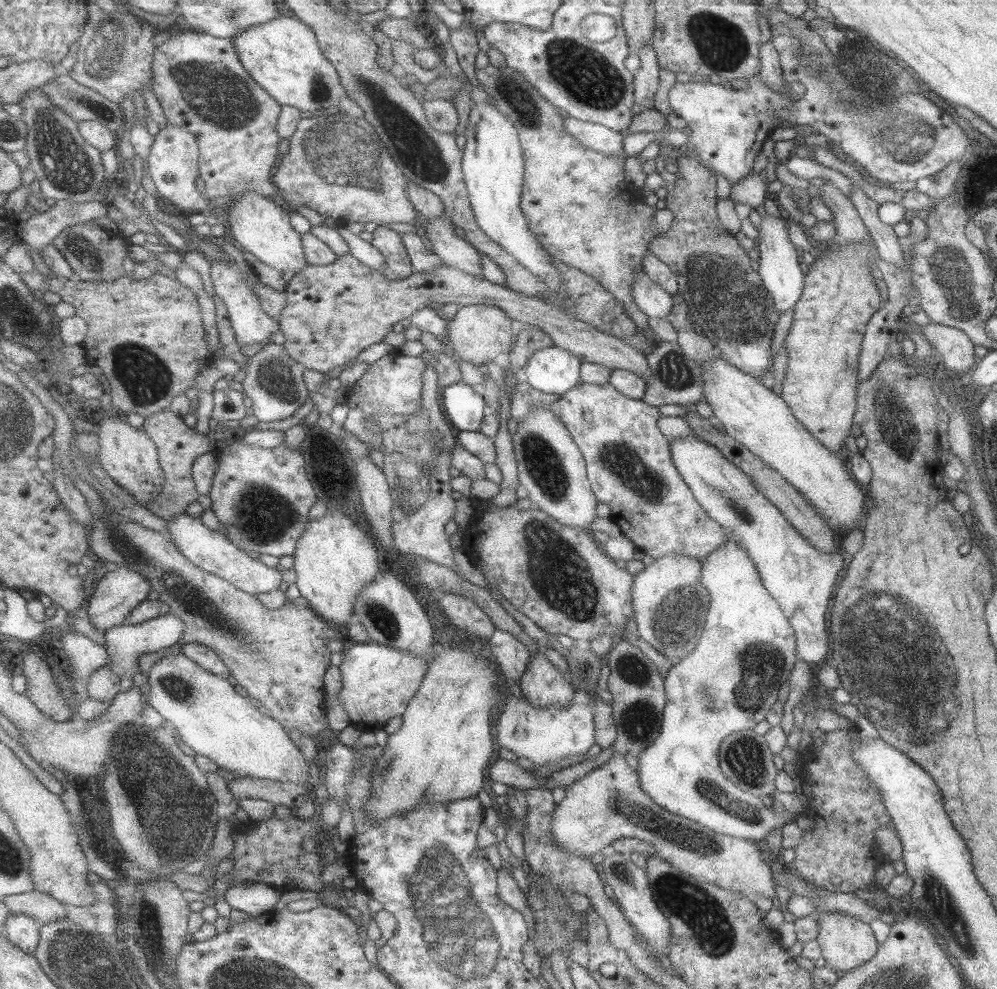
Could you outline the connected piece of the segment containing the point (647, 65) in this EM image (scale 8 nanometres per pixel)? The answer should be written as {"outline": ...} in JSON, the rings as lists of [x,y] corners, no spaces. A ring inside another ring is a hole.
{"outline":[[[650,42],[639,52],[640,67],[634,71],[633,102],[641,108],[653,109],[653,94],[658,88],[659,67]]]}

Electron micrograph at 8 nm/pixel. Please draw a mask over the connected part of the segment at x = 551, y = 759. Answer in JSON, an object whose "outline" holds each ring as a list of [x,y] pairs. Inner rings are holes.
{"outline":[[[510,694],[504,700],[504,711],[498,715],[496,724],[497,741],[500,747],[512,751],[517,758],[529,759],[534,763],[535,769],[541,766],[555,765],[557,762],[569,761],[575,756],[581,756],[589,750],[589,746],[595,744],[593,740],[593,716],[587,710],[587,704],[580,705],[571,700],[569,706],[551,705],[547,708],[536,707],[527,697],[518,698]]]}

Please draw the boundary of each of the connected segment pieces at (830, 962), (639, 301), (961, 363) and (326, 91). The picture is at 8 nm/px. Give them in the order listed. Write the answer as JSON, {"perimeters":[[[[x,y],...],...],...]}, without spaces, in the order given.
{"perimeters":[[[[825,909],[815,910],[812,914],[818,926],[815,939],[826,966],[845,972],[861,966],[876,953],[878,945],[865,921],[842,912],[826,911]]],[[[644,269],[633,274],[630,288],[633,302],[643,314],[666,320],[666,314],[670,313],[668,310],[672,303],[671,295],[665,292],[664,288],[649,280]]],[[[931,321],[917,329],[941,355],[945,371],[954,377],[965,379],[977,364],[977,358],[972,351],[974,344],[962,330]]],[[[279,15],[231,39],[249,74],[279,104],[295,106],[305,115],[344,111],[349,116],[364,116],[361,105],[348,95],[338,70],[321,52],[317,33],[299,17]]]]}

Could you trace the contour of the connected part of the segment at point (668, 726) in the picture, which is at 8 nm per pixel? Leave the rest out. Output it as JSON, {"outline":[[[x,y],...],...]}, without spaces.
{"outline":[[[730,536],[701,561],[698,579],[701,586],[709,593],[709,610],[707,610],[706,620],[703,623],[703,631],[693,651],[683,657],[679,662],[675,662],[664,678],[663,684],[664,691],[666,692],[666,703],[661,715],[660,732],[659,736],[653,740],[653,744],[647,746],[647,748],[637,756],[636,774],[638,774],[638,783],[640,789],[663,810],[697,822],[709,828],[709,830],[726,834],[727,836],[750,840],[751,842],[761,845],[765,834],[767,834],[769,830],[775,827],[781,827],[783,824],[791,823],[792,821],[795,822],[798,814],[790,815],[787,812],[774,811],[772,807],[763,805],[761,798],[739,790],[728,778],[725,778],[725,775],[722,773],[718,765],[718,749],[725,736],[729,736],[729,734],[733,734],[738,730],[752,729],[758,722],[765,719],[772,704],[778,700],[777,693],[787,684],[789,673],[791,673],[791,669],[793,669],[793,665],[795,665],[798,659],[797,656],[795,656],[794,631],[791,629],[791,626],[789,626],[787,618],[785,618],[779,609],[777,602],[773,600],[773,597],[762,585],[761,577],[758,575],[753,561],[746,555],[745,549],[741,548],[736,543],[736,540],[733,540]]]}

